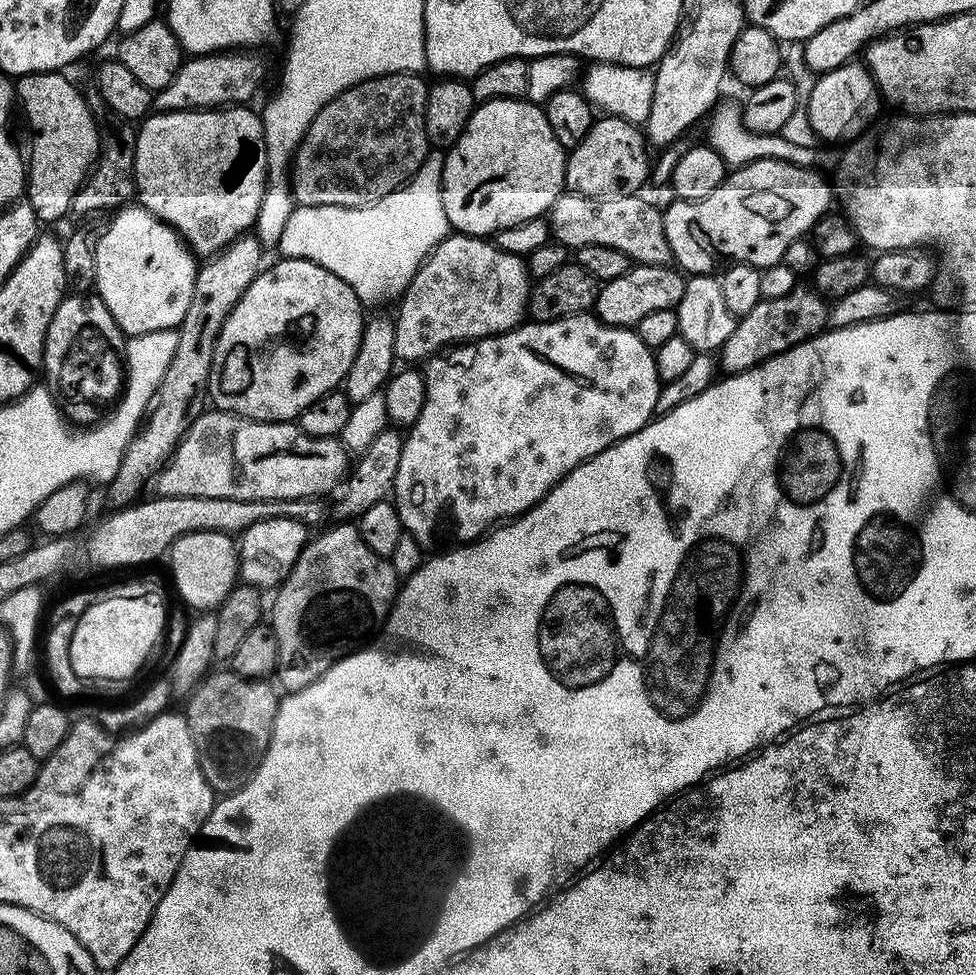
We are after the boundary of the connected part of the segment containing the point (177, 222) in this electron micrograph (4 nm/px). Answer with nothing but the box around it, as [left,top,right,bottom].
[135,106,268,258]

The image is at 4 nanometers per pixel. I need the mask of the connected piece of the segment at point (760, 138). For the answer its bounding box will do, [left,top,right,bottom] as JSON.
[706,103,838,170]

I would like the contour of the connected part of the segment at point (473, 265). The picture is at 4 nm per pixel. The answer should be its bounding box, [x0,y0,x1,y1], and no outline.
[394,234,530,362]

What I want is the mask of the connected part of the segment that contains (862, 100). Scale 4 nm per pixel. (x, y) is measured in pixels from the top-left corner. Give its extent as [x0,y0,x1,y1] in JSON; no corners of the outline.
[808,63,882,141]

